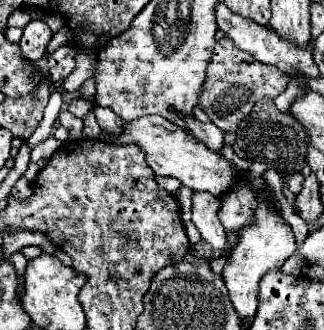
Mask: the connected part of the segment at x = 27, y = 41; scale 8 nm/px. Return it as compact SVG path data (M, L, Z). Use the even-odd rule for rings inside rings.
M31 20L23 28L23 38L19 42L19 46L23 50L23 56L31 62L37 62L45 54L51 36L53 36L53 32L43 20Z

